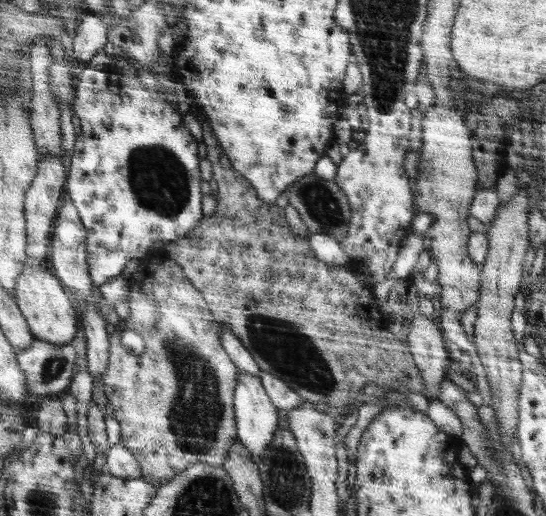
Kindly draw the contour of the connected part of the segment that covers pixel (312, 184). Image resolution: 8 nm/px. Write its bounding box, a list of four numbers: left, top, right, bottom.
[289,173,351,242]

